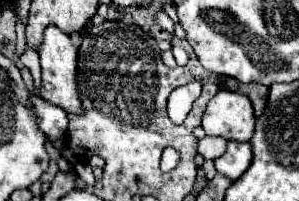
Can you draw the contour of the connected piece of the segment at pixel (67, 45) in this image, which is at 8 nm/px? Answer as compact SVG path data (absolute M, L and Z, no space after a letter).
M51 25L43 33L43 43L39 47L39 57L41 57L41 99L65 109L67 113L79 113L79 95L77 95L77 85L75 85L75 73L77 73L77 49L73 47L71 39L67 33L59 31L59 27Z

